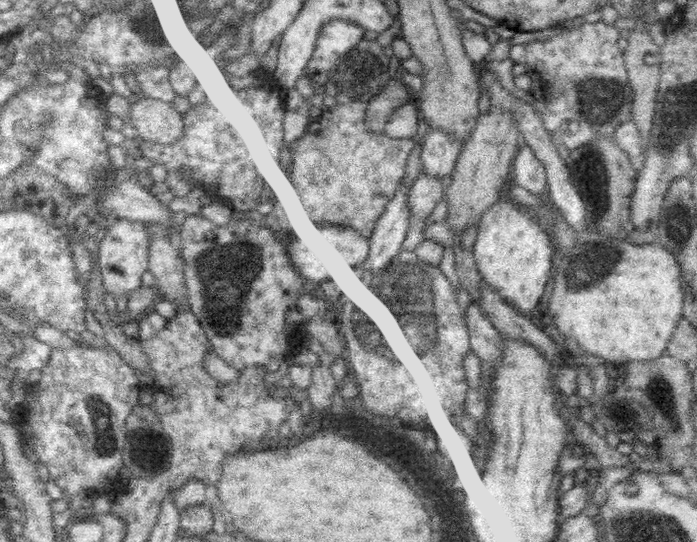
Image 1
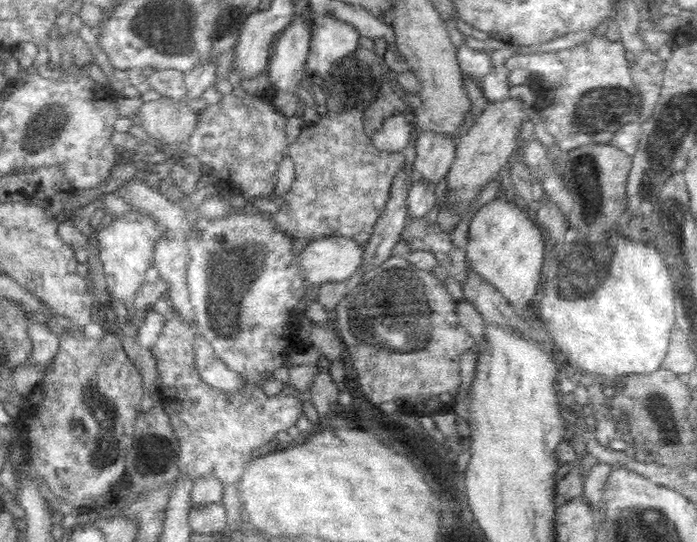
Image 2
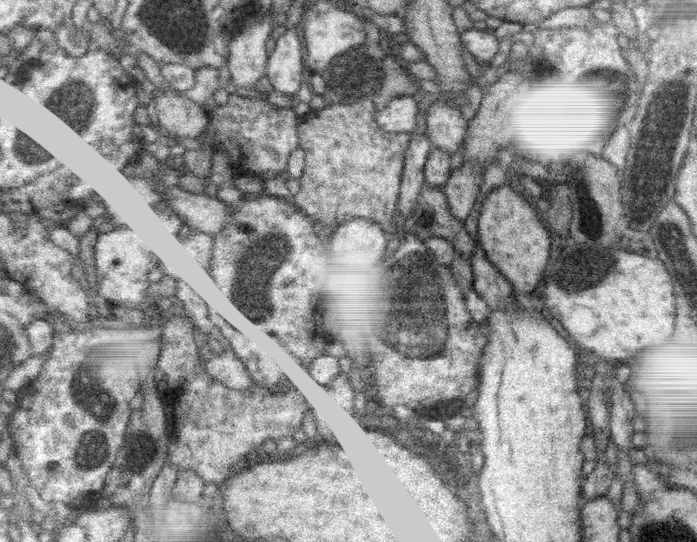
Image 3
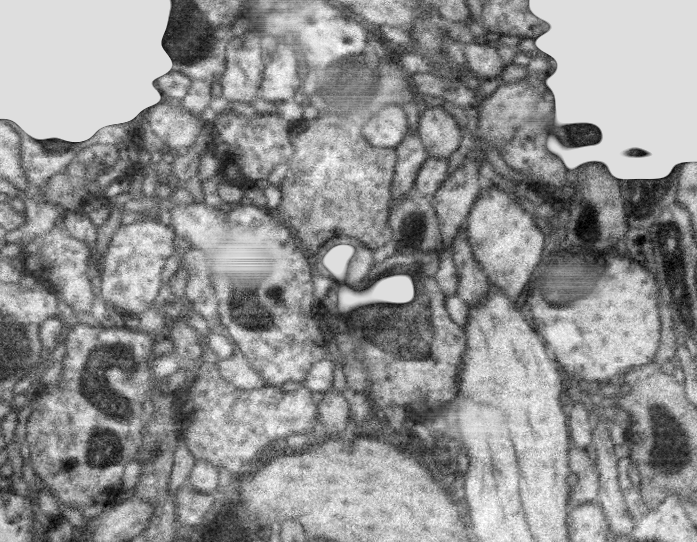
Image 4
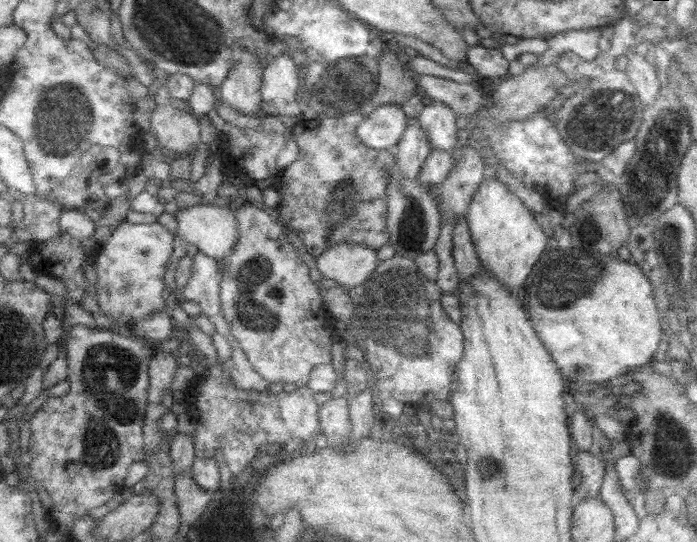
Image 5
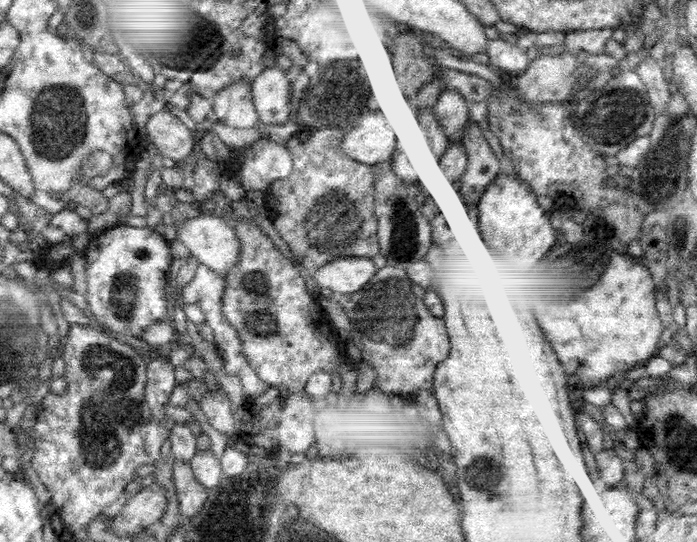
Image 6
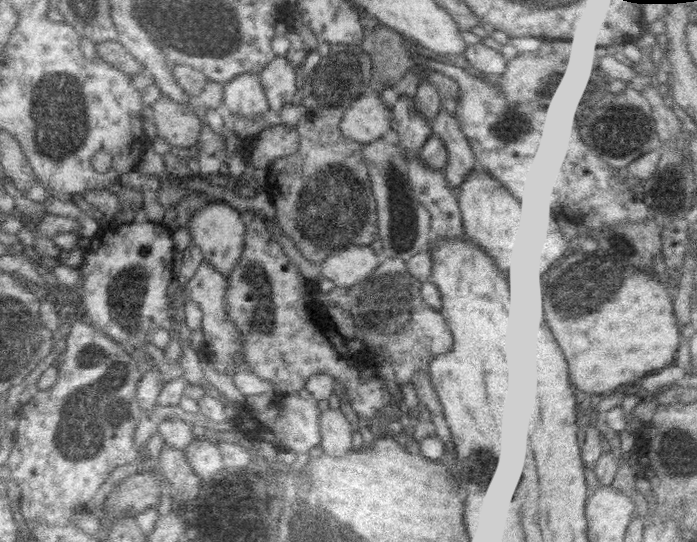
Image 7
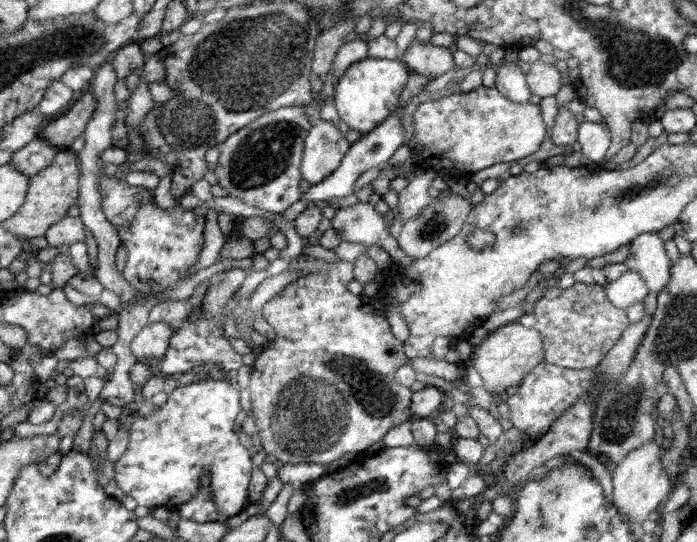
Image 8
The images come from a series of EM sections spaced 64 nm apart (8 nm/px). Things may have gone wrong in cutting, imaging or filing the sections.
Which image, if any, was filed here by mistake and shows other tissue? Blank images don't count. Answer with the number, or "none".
8

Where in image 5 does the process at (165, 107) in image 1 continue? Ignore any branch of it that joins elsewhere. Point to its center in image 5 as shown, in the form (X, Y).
(179, 130)

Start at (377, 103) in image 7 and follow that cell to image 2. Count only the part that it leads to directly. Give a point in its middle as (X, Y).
(393, 136)

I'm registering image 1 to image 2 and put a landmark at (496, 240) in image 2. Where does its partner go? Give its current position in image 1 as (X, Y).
(505, 237)

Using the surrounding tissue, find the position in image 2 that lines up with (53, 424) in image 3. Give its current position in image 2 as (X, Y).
(63, 431)

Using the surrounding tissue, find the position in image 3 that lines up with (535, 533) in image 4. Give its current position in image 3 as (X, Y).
(551, 523)

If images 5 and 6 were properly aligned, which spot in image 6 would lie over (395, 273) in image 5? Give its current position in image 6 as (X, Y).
(386, 280)

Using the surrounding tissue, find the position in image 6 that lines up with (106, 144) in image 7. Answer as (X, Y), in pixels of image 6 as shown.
(103, 151)

